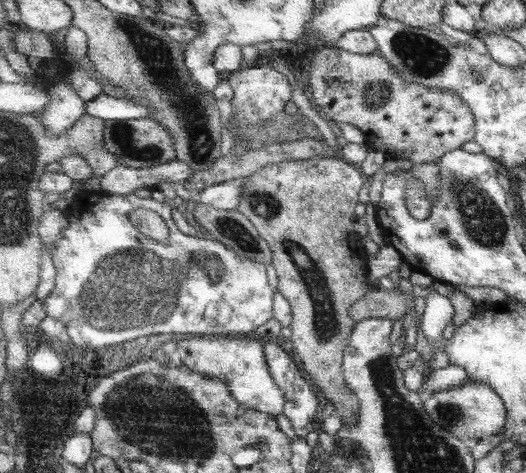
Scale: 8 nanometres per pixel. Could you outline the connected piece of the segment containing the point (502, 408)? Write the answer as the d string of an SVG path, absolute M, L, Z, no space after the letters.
M473 380L449 390L433 393L431 396L425 395L425 408L436 424L463 440L483 439L505 430L509 411L505 401L491 386Z

